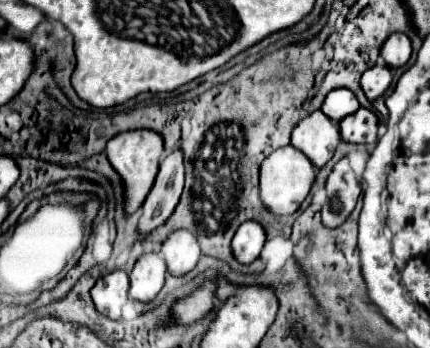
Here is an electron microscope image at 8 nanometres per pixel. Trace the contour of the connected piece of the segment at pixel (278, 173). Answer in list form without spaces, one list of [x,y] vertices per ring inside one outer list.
[[[291,144],[273,150],[261,164],[261,200],[275,214],[293,214],[295,210],[299,210],[313,182],[315,182],[313,162],[301,150],[293,148]]]

